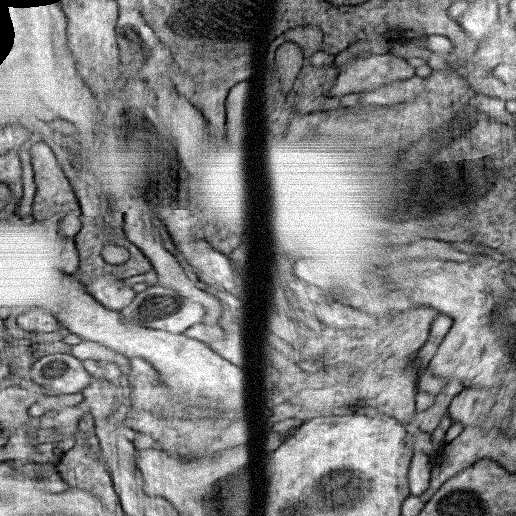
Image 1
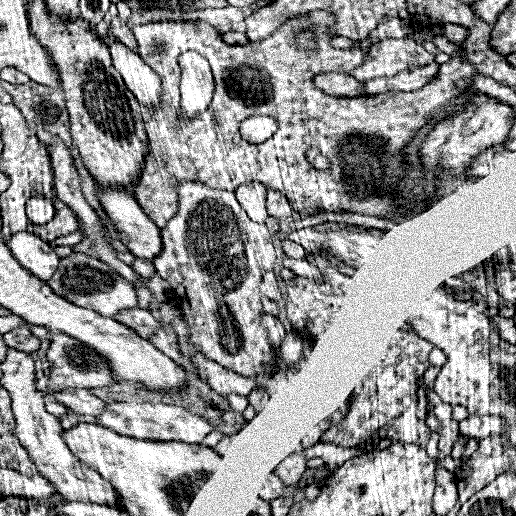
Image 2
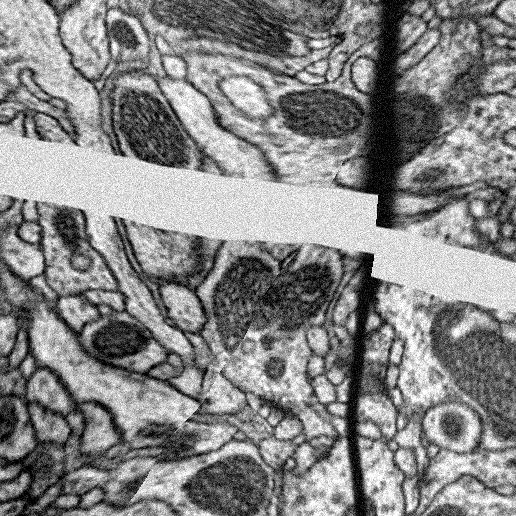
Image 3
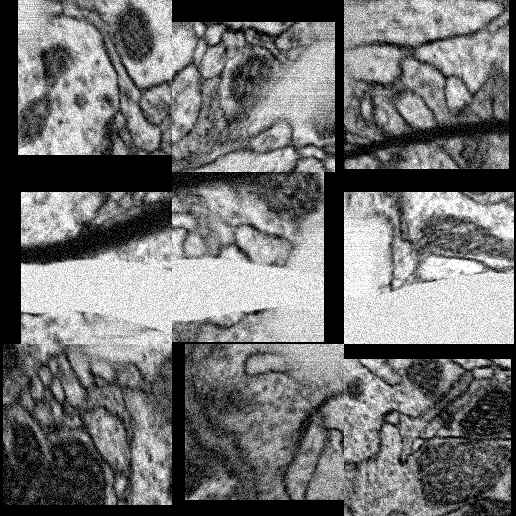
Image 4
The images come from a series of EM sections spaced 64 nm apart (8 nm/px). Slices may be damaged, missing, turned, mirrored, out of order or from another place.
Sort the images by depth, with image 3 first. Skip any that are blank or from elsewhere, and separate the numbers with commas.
3, 1, 2, 4

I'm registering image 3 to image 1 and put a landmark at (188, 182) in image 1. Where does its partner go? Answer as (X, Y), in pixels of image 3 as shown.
(187, 140)

